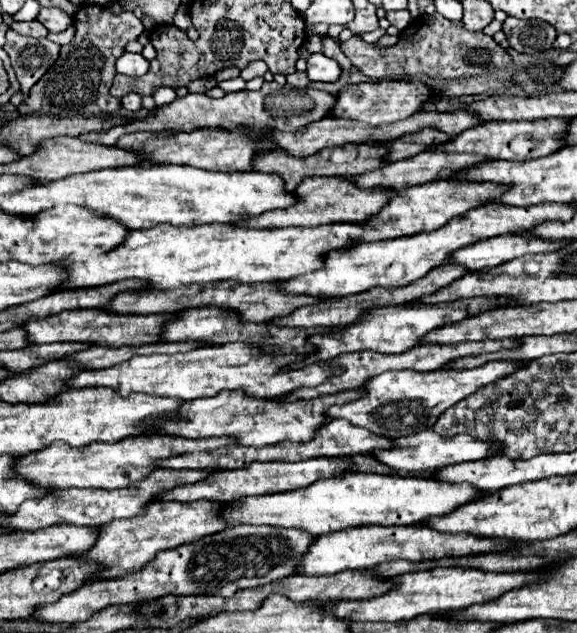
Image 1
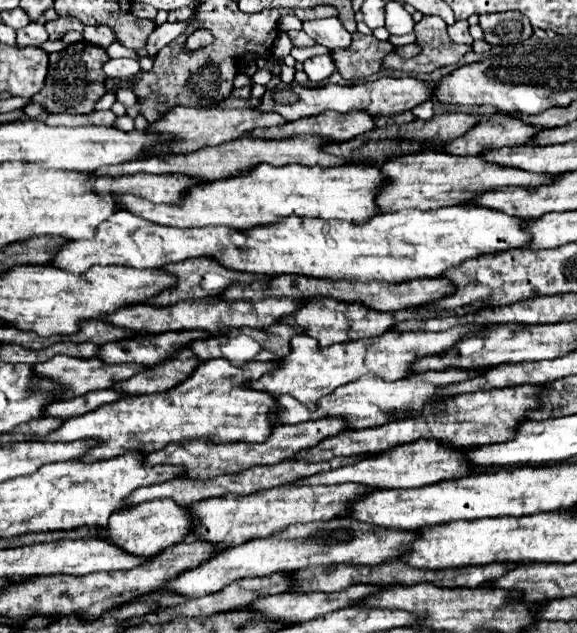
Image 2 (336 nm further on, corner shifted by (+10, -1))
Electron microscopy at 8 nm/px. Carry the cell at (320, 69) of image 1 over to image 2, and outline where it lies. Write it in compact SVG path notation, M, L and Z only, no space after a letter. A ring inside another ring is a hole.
M330 54L314 56L314 58L310 58L310 60L304 62L304 72L308 74L310 82L314 82L314 84L324 82L334 70L336 70L336 66L334 66L334 60L332 60Z

